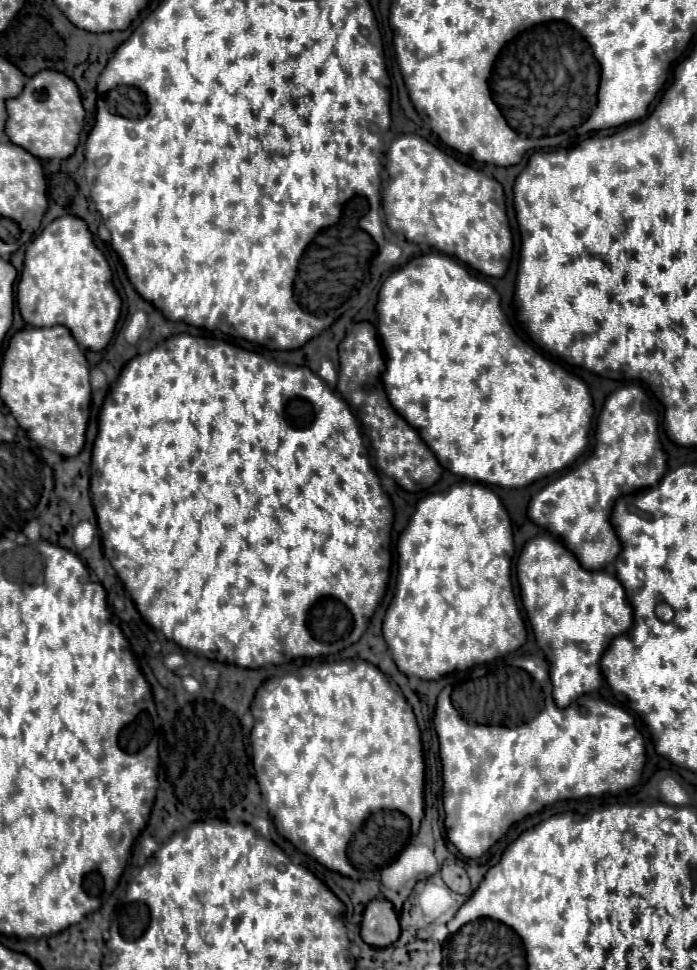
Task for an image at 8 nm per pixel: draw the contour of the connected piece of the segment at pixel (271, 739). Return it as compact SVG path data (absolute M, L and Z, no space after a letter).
M351 659L351 661L339 661L339 663L321 663L315 667L307 665L301 669L299 675L287 673L283 677L273 677L271 681L263 683L255 693L255 699L251 703L251 713L255 717L255 727L251 731L255 777L259 781L263 797L267 799L267 807L275 819L277 831L285 839L289 839L299 851L315 857L327 869L333 869L333 871L347 875L351 879L371 879L377 873L381 873L387 865L391 865L397 859L397 855L405 849L411 835L417 833L413 829L419 829L419 823L425 815L425 811L423 811L423 805L425 805L425 799L423 799L425 763L423 763L421 731L417 727L415 713L413 713L411 705L405 701L405 697L397 689L391 687L391 683L387 681L387 675L379 667L375 667L363 659Z

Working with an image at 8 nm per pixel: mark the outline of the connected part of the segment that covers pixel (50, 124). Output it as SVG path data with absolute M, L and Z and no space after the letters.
M45 69L29 77L23 93L7 101L7 113L9 113L9 119L7 119L5 133L11 139L11 143L27 149L31 155L43 161L65 159L73 155L79 143L85 109L81 103L79 87L65 73Z

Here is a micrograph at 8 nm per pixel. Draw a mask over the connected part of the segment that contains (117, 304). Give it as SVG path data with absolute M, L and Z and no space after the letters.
M63 215L51 221L27 247L25 251L25 265L23 275L17 285L17 303L21 317L25 323L33 327L51 327L51 325L65 325L71 329L77 343L87 351L101 351L113 337L119 313L121 313L121 297L113 285L113 271L93 243L93 233L89 231L87 223L75 215Z

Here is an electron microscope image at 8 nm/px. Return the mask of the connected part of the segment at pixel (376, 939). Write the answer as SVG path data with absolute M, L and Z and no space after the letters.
M373 899L363 913L361 937L373 947L387 947L399 939L401 927L393 903L387 899Z

